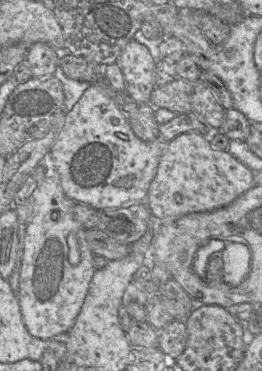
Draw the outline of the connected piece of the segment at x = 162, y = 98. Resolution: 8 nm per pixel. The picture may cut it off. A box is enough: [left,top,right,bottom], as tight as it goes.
[150,78,193,114]

